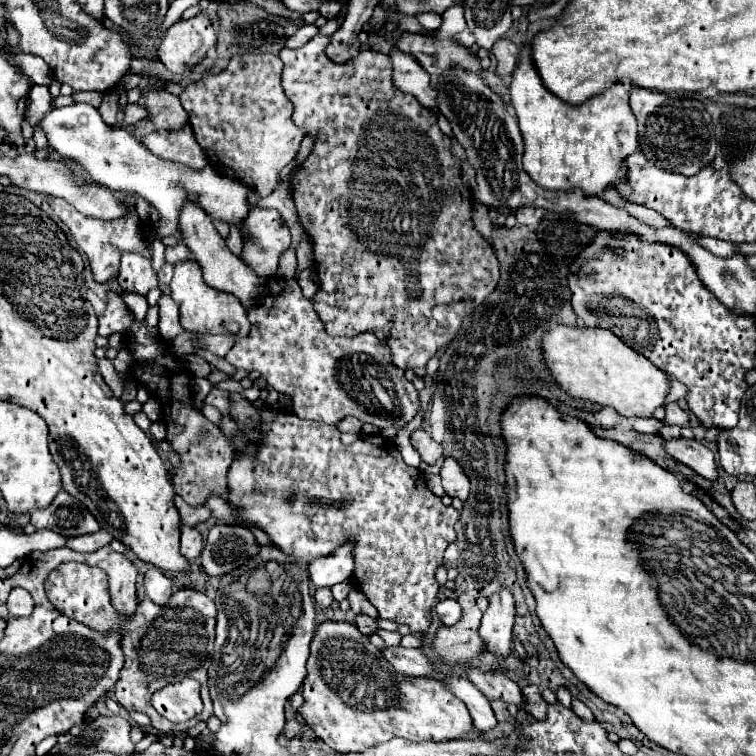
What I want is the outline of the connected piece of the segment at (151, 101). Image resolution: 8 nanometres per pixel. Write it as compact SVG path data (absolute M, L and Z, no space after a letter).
M149 79L149 85L155 85L153 91L143 91L143 97L139 99L139 105L143 105L149 111L149 119L153 121L153 125L161 131L173 131L173 129L181 129L183 125L187 125L187 113L179 101L179 97L167 93L163 89L161 79Z

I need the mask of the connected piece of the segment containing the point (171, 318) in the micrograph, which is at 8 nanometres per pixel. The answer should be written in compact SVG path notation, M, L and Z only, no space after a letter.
M165 293L159 297L159 329L163 331L165 339L173 339L177 333L183 331L183 327L179 327L177 303Z

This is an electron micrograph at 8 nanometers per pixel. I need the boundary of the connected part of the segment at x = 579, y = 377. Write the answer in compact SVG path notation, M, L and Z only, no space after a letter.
M553 327L541 337L543 361L553 381L571 397L591 401L601 407L613 407L623 417L651 417L665 403L669 383L649 359L627 347L609 329L589 327Z

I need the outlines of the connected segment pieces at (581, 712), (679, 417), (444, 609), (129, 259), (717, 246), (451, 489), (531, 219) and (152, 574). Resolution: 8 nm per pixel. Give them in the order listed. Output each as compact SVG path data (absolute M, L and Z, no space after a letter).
M573 697L573 701L571 701L571 709L573 709L575 715L579 715L583 721L587 721L587 723L593 723L593 721L595 721L591 709L589 709L583 701L579 701L577 697Z
M667 403L663 407L665 407L665 417L663 417L663 423L665 425L687 427L687 413L677 403Z
M445 599L439 601L435 611L439 613L443 625L455 625L461 619L461 605L457 603L457 599Z
M123 251L117 281L123 291L135 291L135 293L147 295L149 289L157 287L157 273L149 257L131 253L131 251Z
M695 235L695 239L699 241L699 245L703 245L707 251L711 251L713 255L721 255L721 257L731 257L737 253L735 245L731 243L725 243L725 241L717 241L717 239L711 239L711 237L699 237Z
M445 457L441 465L441 481L449 497L459 497L461 501L469 497L469 479L463 467L453 457Z
M519 207L519 209L515 211L515 217L517 217L517 221L519 221L521 225L527 225L529 229L537 229L543 213L545 213L545 211L539 209L539 207Z
M149 569L145 575L143 575L143 587L145 587L145 593L147 597L153 601L153 603L167 603L167 599L171 597L173 593L173 583L169 577L163 575L163 571L159 569Z

